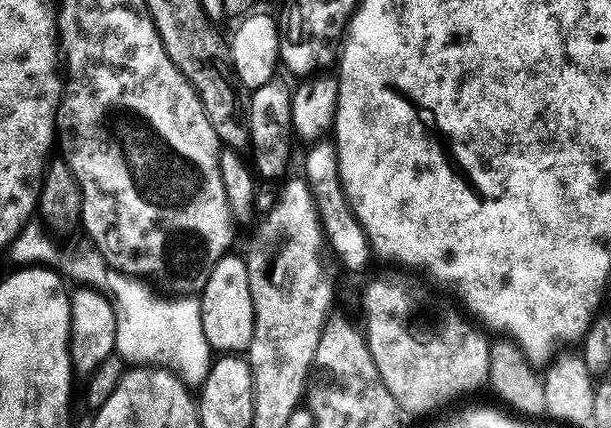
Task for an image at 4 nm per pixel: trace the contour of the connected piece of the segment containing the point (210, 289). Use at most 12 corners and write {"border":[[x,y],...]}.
{"border":[[224,254],[198,295],[207,343],[247,352],[253,300],[243,256]]}

